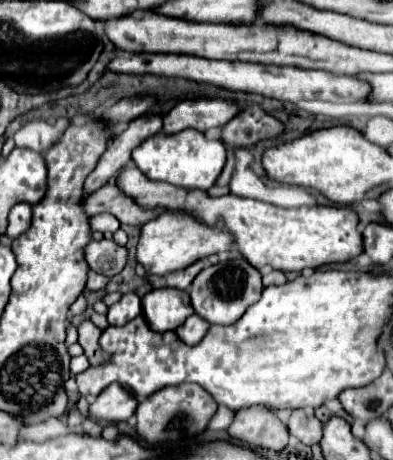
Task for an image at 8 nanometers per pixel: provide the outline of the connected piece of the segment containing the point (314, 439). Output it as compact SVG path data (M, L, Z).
M294 410L288 420L288 432L302 444L318 444L322 436L322 422L316 416L306 416L304 410Z

